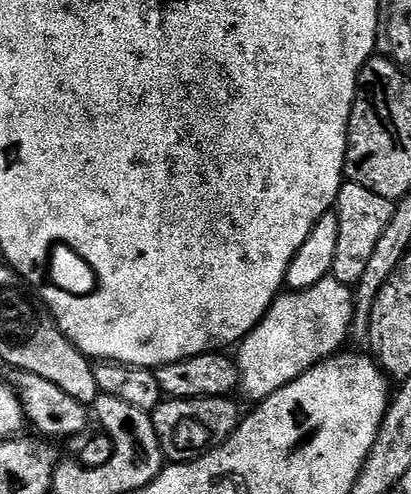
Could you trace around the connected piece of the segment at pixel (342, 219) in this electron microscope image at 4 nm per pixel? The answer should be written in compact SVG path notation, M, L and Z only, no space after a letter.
M345 180L341 184L334 206L338 219L338 248L334 251L331 276L353 287L360 282L362 271L366 271L366 263L370 255L374 255L374 247L392 218L393 208L393 202L382 195L374 195L374 191L366 191L366 187L358 187L358 183Z

